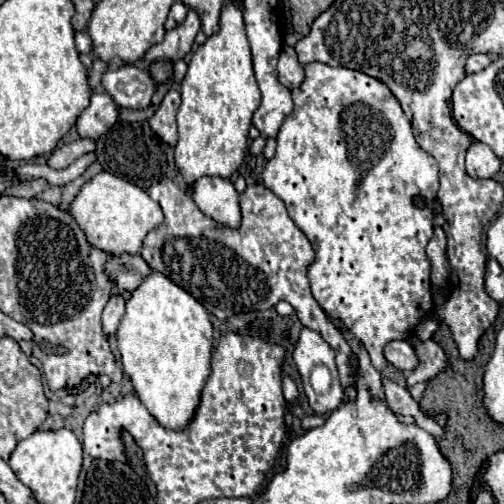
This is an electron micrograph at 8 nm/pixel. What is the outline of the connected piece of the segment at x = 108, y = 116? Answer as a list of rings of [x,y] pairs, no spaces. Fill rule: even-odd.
[[[93,94],[91,104],[81,112],[75,130],[81,138],[97,140],[117,122],[119,108],[111,104],[111,98],[107,94]]]

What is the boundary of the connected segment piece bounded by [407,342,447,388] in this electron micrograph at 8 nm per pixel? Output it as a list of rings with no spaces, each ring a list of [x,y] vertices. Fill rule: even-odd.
[[[421,342],[417,348],[417,356],[421,360],[419,368],[413,370],[407,378],[407,388],[411,388],[417,382],[427,382],[433,376],[437,376],[447,366],[447,354],[437,342]]]

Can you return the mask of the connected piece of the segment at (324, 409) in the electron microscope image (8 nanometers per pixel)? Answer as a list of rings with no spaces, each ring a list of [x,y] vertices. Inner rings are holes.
[[[303,328],[301,336],[299,336],[299,342],[293,350],[293,360],[295,360],[297,372],[301,374],[301,382],[303,382],[303,390],[305,390],[305,396],[309,400],[309,406],[319,414],[333,412],[345,400],[343,388],[339,384],[339,374],[337,374],[337,366],[335,366],[333,348],[319,336],[319,332]]]

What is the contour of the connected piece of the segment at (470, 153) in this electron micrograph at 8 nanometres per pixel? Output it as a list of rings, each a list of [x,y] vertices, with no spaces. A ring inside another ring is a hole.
[[[471,142],[465,156],[465,166],[467,174],[473,178],[491,178],[499,170],[501,160],[493,154],[493,150],[487,144]]]

